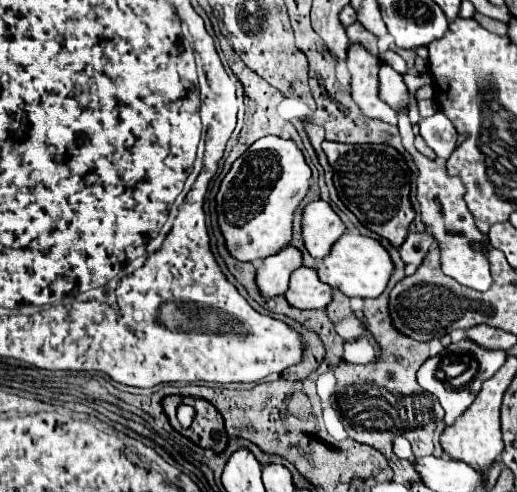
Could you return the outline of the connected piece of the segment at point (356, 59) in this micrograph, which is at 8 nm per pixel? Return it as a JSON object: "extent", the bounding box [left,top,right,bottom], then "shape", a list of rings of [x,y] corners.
{"extent":[348,44,398,126],"shape":[[[354,44],[348,50],[348,70],[352,74],[352,100],[366,118],[382,120],[390,126],[398,124],[398,116],[378,98],[378,66],[380,60],[368,50]]]}

